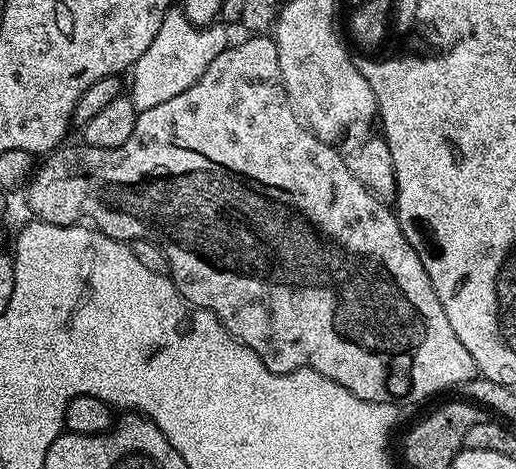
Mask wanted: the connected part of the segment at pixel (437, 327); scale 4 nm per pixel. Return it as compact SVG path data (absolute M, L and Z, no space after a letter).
M261 33L245 38L249 39L234 47L233 44L226 46L225 51L207 65L207 73L203 73L191 89L183 89L179 97L171 97L171 101L163 101L163 105L155 105L155 109L138 111L135 129L131 129L131 137L127 137L123 145L115 148L62 145L56 151L48 152L27 183L32 218L64 227L90 223L107 237L122 241L130 238L129 219L134 219L141 226L140 238L151 240L165 255L168 274L178 293L193 306L215 313L230 335L247 345L247 349L251 349L259 361L271 369L271 373L282 375L309 367L368 403L421 403L425 395L437 395L448 387L460 388L461 384L475 378L478 369L463 341L455 337L455 329L451 329L451 321L447 321L443 305L439 305L431 277L427 269L423 269L421 251L409 244L412 243L410 236L399 225L396 214L378 201L362 183L355 181L341 151L333 148L336 146L332 142L313 134L299 118L285 94L285 85L277 68L279 53L276 42Z

